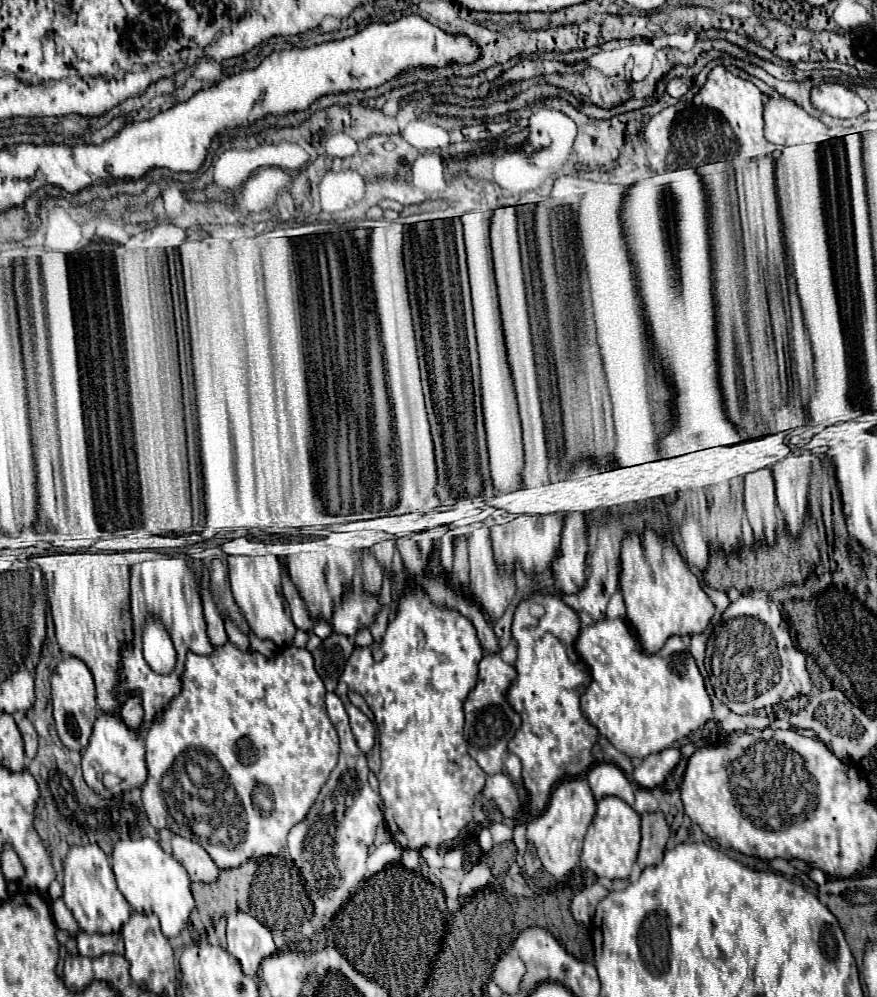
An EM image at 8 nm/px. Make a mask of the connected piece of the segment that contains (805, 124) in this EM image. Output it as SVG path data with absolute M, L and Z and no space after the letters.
M772 93L766 103L764 121L766 121L766 139L782 147L804 143L806 137L804 133L826 131L826 127L818 119L812 119L802 107L796 107L796 103L788 103L788 99L780 99L780 95L776 93Z

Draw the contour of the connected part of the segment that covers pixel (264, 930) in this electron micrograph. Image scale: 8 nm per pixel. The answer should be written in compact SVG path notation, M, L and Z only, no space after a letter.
M242 911L228 917L226 935L228 935L228 951L240 961L242 971L248 977L256 977L260 961L276 953L270 929Z

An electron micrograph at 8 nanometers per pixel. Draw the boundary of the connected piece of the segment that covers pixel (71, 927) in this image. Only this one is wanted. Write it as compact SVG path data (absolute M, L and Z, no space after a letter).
M56 899L56 901L52 903L52 917L54 917L56 927L62 929L62 931L68 931L68 933L72 933L72 935L76 935L80 929L78 929L76 919L74 919L70 913L72 913L72 911L64 905L62 899Z

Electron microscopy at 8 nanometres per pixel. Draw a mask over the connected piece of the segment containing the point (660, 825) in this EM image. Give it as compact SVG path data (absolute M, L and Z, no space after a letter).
M662 811L644 813L642 815L642 843L640 843L640 853L638 853L640 869L654 867L662 861L666 841L668 841L668 825Z

